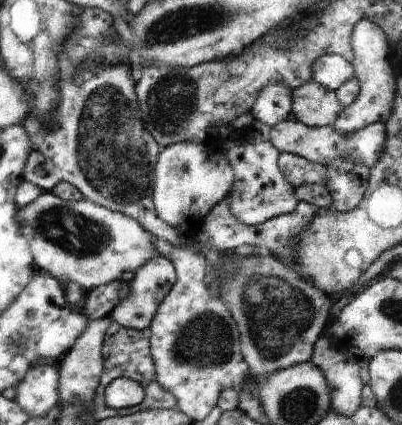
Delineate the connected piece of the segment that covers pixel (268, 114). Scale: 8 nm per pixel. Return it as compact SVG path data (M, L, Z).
M282 83L267 84L257 96L252 115L269 127L292 117L292 89Z

